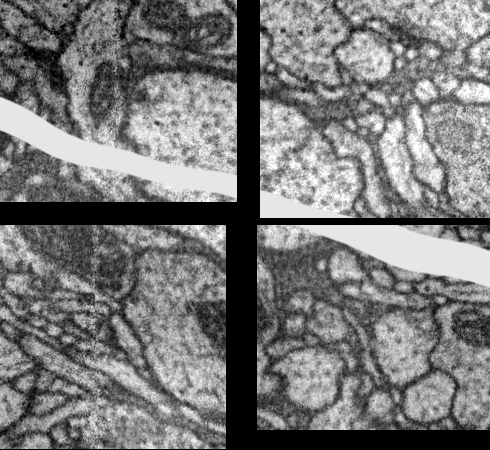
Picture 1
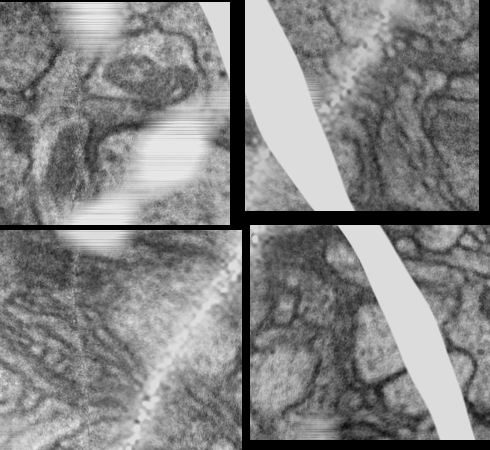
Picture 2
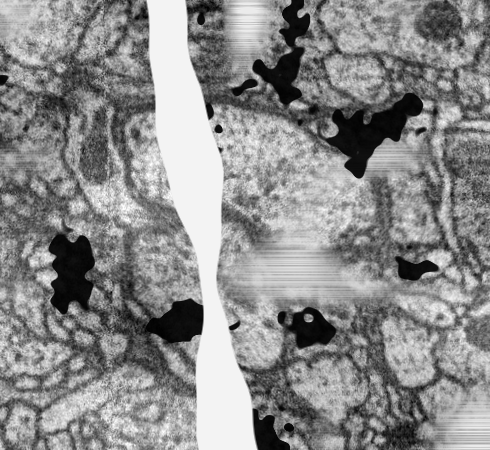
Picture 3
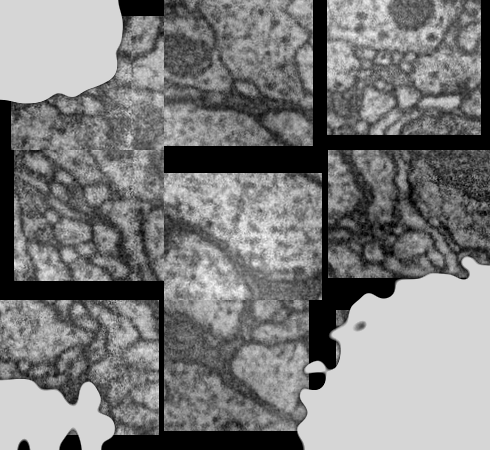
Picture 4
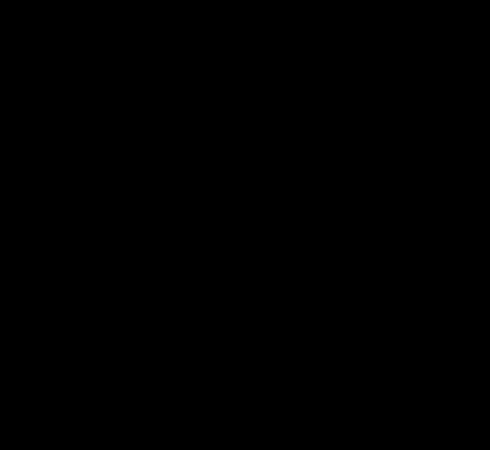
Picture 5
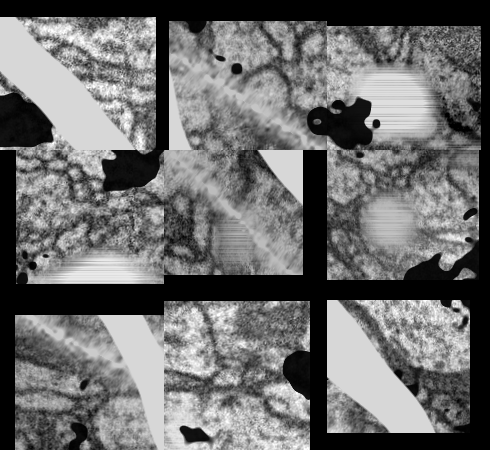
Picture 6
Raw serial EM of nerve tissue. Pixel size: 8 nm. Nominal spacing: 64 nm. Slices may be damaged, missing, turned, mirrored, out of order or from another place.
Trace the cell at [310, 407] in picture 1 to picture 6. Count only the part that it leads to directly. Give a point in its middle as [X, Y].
[138, 430]

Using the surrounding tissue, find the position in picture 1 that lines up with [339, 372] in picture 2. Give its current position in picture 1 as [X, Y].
[367, 374]

